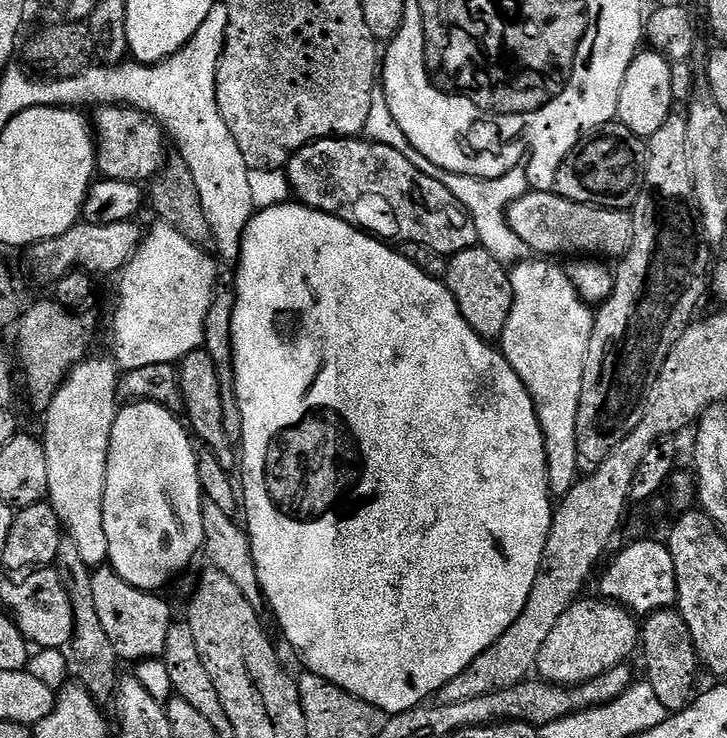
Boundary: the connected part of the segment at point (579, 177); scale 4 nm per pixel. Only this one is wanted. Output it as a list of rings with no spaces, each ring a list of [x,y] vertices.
[[[618,122],[605,124],[588,133],[558,166],[555,191],[562,198],[603,208],[631,209],[645,191],[644,166],[648,158],[647,143]]]

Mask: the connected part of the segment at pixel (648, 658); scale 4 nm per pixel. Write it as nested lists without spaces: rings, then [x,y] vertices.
[[[675,607],[652,612],[643,617],[640,639],[642,652],[644,648],[644,664],[648,667],[646,683],[654,686],[654,694],[658,694],[658,702],[662,702],[665,713],[684,711],[698,695],[696,675],[702,672],[694,638],[690,638],[690,626],[686,626],[686,618],[682,618],[682,614]]]

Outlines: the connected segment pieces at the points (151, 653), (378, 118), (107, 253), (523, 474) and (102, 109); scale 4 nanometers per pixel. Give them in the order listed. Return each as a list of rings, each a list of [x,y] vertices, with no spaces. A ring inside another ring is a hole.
[[[110,566],[95,569],[90,586],[94,589],[94,607],[98,609],[98,619],[102,621],[106,635],[110,638],[110,646],[114,646],[116,655],[121,661],[139,662],[163,657],[166,634],[170,634],[170,626],[174,622],[171,606],[160,597],[163,595],[156,592],[144,592],[141,588],[130,586],[130,582],[122,579]]]
[[[380,86],[372,91],[370,114],[366,118],[363,135],[382,146],[390,146],[394,150],[398,150],[398,154],[402,154],[402,158],[406,158],[406,162],[410,162],[410,166],[422,170],[422,174],[434,178],[434,182],[442,182],[442,186],[446,186],[446,190],[450,190],[450,194],[454,194],[454,198],[458,198],[465,210],[472,216],[474,226],[478,230],[479,247],[494,254],[494,258],[498,258],[501,264],[515,266],[529,255],[526,242],[522,242],[522,238],[518,238],[518,234],[514,234],[514,230],[510,230],[508,225],[508,207],[530,191],[527,167],[512,168],[506,174],[493,180],[480,180],[477,176],[454,174],[450,170],[442,170],[442,166],[434,166],[434,162],[430,162],[430,158],[422,158],[422,154],[418,154],[418,150],[414,150],[414,146],[410,146],[406,134],[402,134],[402,126],[398,126],[398,122],[394,122],[394,114],[390,114],[386,94],[383,87]]]
[[[131,220],[110,226],[78,222],[58,238],[50,238],[40,244],[31,245],[32,272],[38,279],[49,282],[61,280],[66,273],[77,270],[89,274],[97,274],[96,272],[119,274],[132,260],[132,255],[136,253],[140,241],[146,235],[145,229],[143,227],[140,229],[138,225],[139,223]]]
[[[299,202],[279,204],[273,208],[261,208],[252,217],[246,226],[244,237],[240,239],[242,250],[240,262],[235,269],[236,304],[233,307],[231,342],[233,370],[237,404],[242,416],[242,472],[244,468],[244,488],[242,484],[242,512],[248,515],[246,531],[252,541],[252,557],[254,566],[258,570],[258,582],[264,591],[267,607],[272,607],[288,644],[300,655],[303,667],[307,671],[318,674],[334,686],[378,706],[389,714],[409,712],[412,708],[421,707],[427,696],[435,697],[446,682],[458,678],[466,666],[478,658],[492,645],[495,640],[502,638],[502,634],[522,614],[526,602],[530,598],[530,590],[534,586],[534,578],[538,578],[538,570],[542,562],[544,547],[550,535],[552,513],[554,511],[554,497],[548,488],[548,466],[546,464],[546,446],[544,435],[538,422],[538,414],[522,378],[510,366],[503,352],[497,350],[489,341],[482,340],[475,330],[468,325],[466,318],[458,310],[454,298],[441,281],[430,278],[418,270],[406,258],[400,256],[395,247],[381,242],[377,237],[345,222],[334,218],[325,212],[315,212],[313,208],[306,208]]]
[[[100,106],[95,112],[94,139],[99,175],[106,180],[133,182],[148,182],[157,177],[166,164],[166,133],[156,119],[142,110],[127,106]]]

